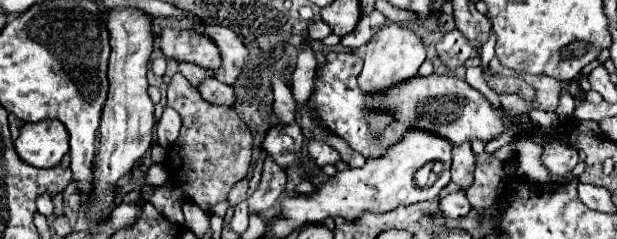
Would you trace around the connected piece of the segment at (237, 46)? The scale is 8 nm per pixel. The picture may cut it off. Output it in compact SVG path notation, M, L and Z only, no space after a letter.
M208 26L206 30L198 30L198 32L210 36L222 52L222 68L216 70L216 78L228 86L234 86L238 82L238 76L242 76L242 72L248 68L250 50L230 28Z

